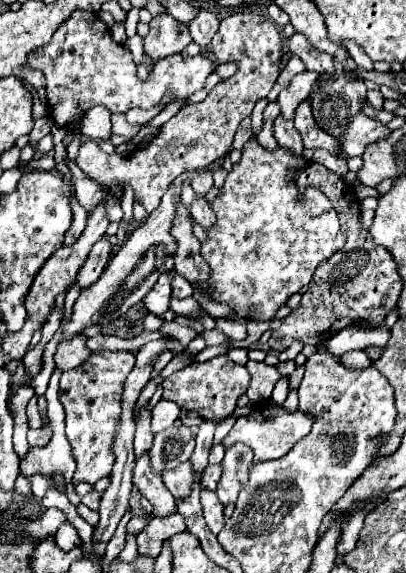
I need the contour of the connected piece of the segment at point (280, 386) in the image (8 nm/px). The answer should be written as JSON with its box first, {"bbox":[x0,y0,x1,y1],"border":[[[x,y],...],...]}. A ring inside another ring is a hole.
{"bbox":[273,377,289,405],"border":[[[281,377],[279,383],[275,385],[275,391],[273,391],[273,403],[281,405],[285,399],[287,399],[287,393],[289,393],[289,387],[287,387],[287,377]]]}

